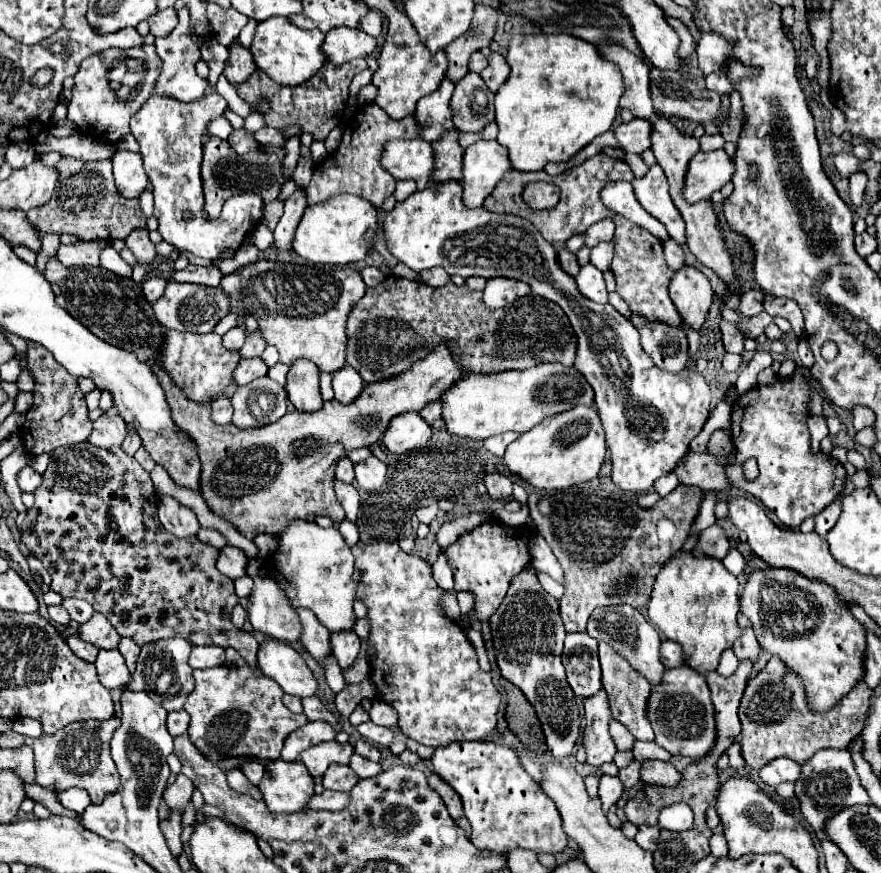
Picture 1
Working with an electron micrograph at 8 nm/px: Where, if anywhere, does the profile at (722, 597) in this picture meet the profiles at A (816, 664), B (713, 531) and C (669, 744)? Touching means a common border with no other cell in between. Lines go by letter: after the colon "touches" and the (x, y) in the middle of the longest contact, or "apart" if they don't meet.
A: touches (739, 603)
B: touches (706, 555)
C: touches (695, 669)

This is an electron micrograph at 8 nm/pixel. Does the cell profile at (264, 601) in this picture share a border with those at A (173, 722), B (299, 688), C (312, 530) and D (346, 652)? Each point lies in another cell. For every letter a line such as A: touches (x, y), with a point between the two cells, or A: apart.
A: apart
B: touches (279, 639)
C: touches (279, 586)
D: apart

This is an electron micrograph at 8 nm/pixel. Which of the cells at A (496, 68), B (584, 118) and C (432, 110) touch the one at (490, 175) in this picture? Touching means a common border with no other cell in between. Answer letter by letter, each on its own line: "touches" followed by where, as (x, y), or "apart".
A: apart
B: touches (507, 150)
C: apart

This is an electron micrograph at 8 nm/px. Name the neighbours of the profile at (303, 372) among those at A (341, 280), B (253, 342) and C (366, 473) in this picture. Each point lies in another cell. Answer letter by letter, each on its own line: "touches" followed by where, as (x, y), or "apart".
A: touches (309, 360)
B: apart
C: apart

